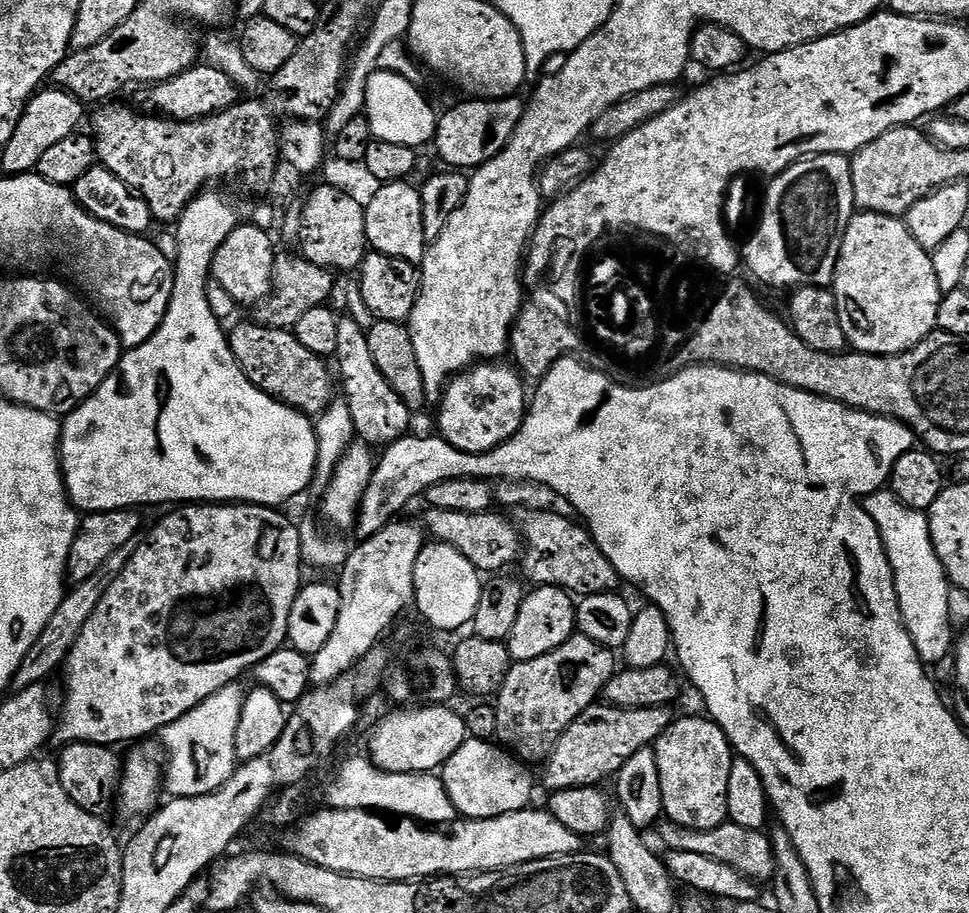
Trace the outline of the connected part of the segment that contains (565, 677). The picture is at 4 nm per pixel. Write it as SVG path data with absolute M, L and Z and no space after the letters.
M577 634L558 650L542 654L542 658L513 663L506 682L494 697L498 714L496 740L529 765L547 761L570 722L601 699L610 678L616 675L618 665L612 656L613 649Z

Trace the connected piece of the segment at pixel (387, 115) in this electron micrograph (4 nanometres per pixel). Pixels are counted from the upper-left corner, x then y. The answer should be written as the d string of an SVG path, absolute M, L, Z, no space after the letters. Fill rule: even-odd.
M377 70L373 73L369 81L366 82L365 106L363 115L367 116L370 122L373 140L382 142L394 142L398 146L410 146L417 150L423 150L424 147L431 145L436 139L436 122L438 119L437 109L432 109L432 104L423 96L421 85L414 82L406 82L398 74L381 72Z

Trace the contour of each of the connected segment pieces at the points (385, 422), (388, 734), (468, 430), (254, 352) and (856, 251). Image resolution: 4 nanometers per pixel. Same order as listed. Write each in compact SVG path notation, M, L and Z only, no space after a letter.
M341 319L338 326L338 346L334 357L335 363L340 363L340 376L338 372L338 384L344 387L346 403L349 408L350 418L353 419L353 430L355 435L359 437L363 443L367 444L373 450L383 450L388 445L398 442L403 436L409 435L408 428L414 420L414 413L408 409L406 402L402 402L402 398L398 398L398 394L394 394L394 389L390 387L390 382L386 382L382 370L378 370L378 366L374 362L374 357L370 355L370 342L368 341L368 333L365 325L360 325L356 320Z
M408 706L403 710L392 710L389 716L384 716L376 724L376 729L372 732L372 737L368 740L367 755L376 767L384 772L394 774L432 774L443 766L450 757L456 753L458 746L462 746L468 736L468 731L464 725L463 715L458 711L451 712L448 706Z
M481 362L449 380L438 401L438 432L450 446L458 446L458 450L467 452L488 452L507 442L522 426L530 403L529 397L524 397L526 384L511 363L504 363Z
M255 322L240 324L227 333L228 345L236 365L246 374L255 388L296 408L309 418L317 418L333 403L334 376L328 373L325 357L314 354L298 342L295 331L286 328L267 328Z
M863 210L853 215L842 238L842 250L830 291L835 294L838 302L838 318L842 318L842 330L849 345L857 352L871 356L897 356L918 346L918 342L937 331L942 299L938 274L934 274L934 262L929 252L914 242L914 234L910 234L907 223L899 216Z

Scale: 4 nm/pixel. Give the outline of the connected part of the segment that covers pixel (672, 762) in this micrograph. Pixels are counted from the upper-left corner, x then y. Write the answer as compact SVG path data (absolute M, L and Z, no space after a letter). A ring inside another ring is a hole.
M688 716L685 720L673 719L672 725L657 738L654 745L658 774L662 782L664 816L671 823L689 832L705 832L717 828L719 824L728 820L726 786L730 783L730 766L734 759L734 749L724 731L712 719L701 716Z

